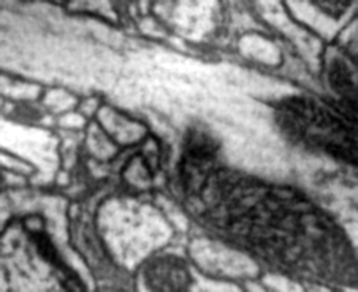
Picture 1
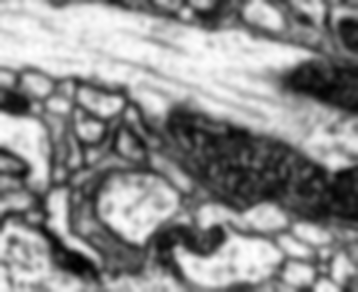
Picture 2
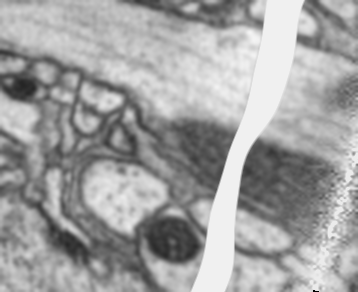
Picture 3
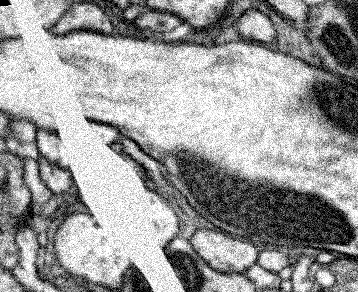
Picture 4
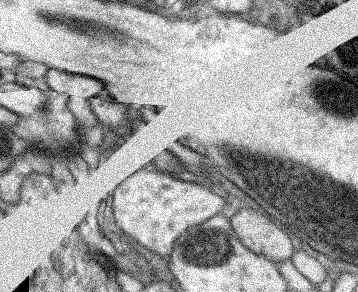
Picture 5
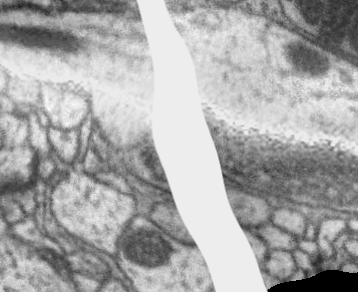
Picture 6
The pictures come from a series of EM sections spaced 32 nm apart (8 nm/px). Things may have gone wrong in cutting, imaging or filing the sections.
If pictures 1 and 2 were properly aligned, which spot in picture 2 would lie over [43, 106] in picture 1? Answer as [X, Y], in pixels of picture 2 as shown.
[28, 92]

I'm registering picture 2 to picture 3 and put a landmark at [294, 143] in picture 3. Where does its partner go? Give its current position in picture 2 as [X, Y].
[259, 128]

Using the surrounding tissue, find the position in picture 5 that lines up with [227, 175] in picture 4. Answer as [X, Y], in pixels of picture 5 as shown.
[274, 156]

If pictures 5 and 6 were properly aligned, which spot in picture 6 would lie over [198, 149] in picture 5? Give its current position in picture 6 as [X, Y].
[113, 143]

